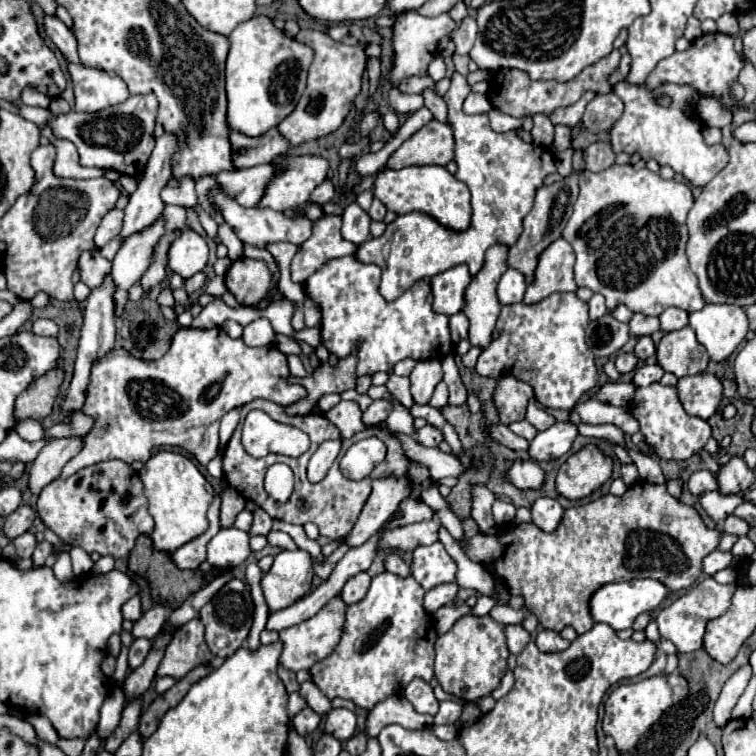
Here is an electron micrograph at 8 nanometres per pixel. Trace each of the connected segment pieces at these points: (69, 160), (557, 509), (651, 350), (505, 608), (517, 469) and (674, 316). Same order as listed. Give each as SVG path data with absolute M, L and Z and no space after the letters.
M43 127L41 133L49 137L49 141L57 147L57 157L53 163L53 173L55 177L71 177L71 179L93 179L93 177L103 177L103 169L91 169L91 167L81 167L79 165L79 155L75 145L69 141L57 139L49 127Z
M539 497L531 507L531 517L541 531L551 533L559 527L559 521L563 517L563 507L557 503L557 499Z
M637 337L637 345L633 351L639 359L647 359L656 353L656 345L651 341L651 337Z
M497 603L497 605L491 609L489 615L491 615L495 621L503 623L503 625L521 625L521 621L523 621L525 617L529 617L531 611L529 611L525 605L521 607L521 611L515 611L515 609L509 607L507 603Z
M515 461L513 467L509 469L509 475L511 475L511 483L523 491L541 489L545 483L543 469L533 461Z
M669 307L669 309L665 309L665 311L659 315L659 319L661 319L661 329L663 329L665 333L683 329L683 327L689 323L687 311L683 311L683 309L679 309L679 307Z

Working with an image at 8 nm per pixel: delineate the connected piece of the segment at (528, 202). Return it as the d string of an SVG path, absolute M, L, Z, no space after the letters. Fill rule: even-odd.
M455 71L451 75L451 87L443 99L449 107L449 123L455 135L455 177L469 185L471 191L471 227L457 233L439 225L425 213L407 213L389 223L381 237L359 245L355 259L361 263L375 263L383 271L379 293L385 301L395 301L415 281L429 279L461 263L467 263L471 275L475 275L483 267L487 247L495 243L505 243L509 247L515 245L521 235L523 219L533 207L537 189L549 173L555 173L555 159L549 149L525 143L515 131L495 133L489 127L487 115L465 115L461 105L469 93L471 87L467 79Z

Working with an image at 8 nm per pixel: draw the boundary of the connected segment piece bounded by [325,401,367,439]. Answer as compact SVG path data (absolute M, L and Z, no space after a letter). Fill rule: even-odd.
M341 401L341 403L337 403L337 407L333 407L325 415L333 425L337 425L343 439L349 439L355 433L367 429L367 425L363 425L363 421L361 421L361 409L355 401Z

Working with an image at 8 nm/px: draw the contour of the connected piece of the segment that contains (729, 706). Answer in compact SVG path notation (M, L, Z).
M739 669L725 683L713 709L713 720L721 728L732 719L732 711L749 681L749 669Z

